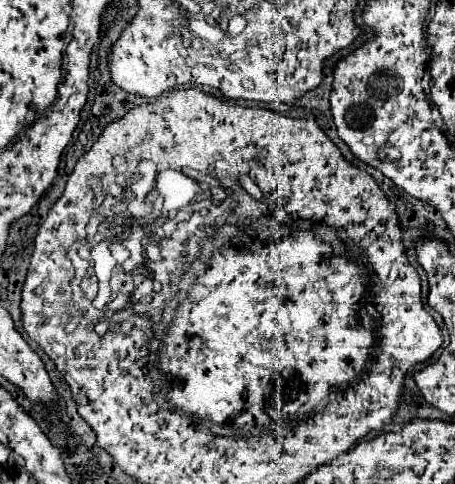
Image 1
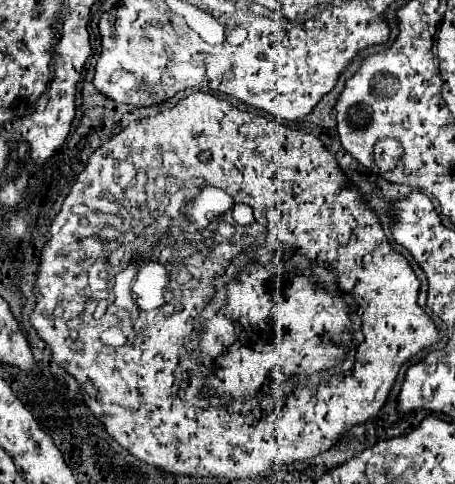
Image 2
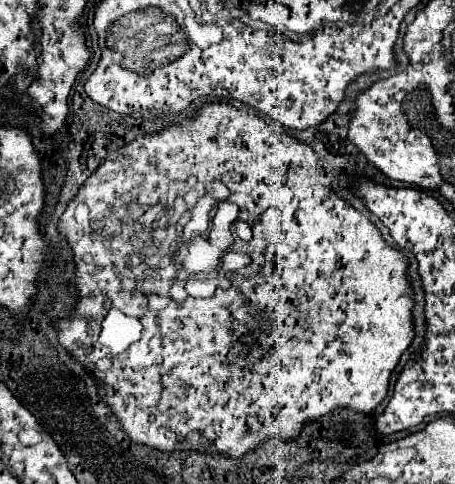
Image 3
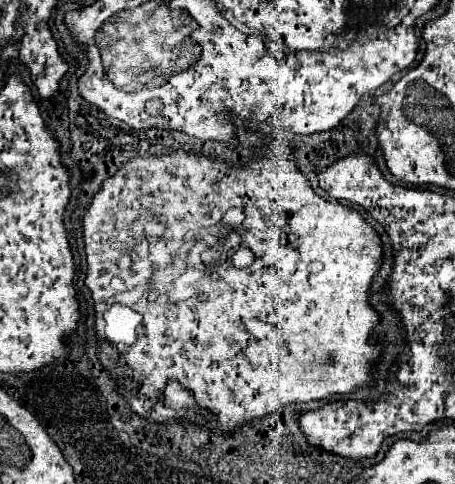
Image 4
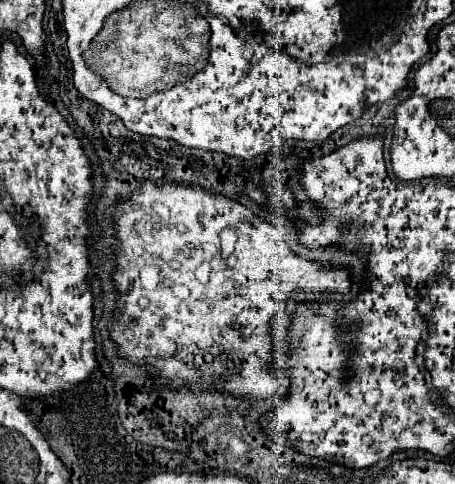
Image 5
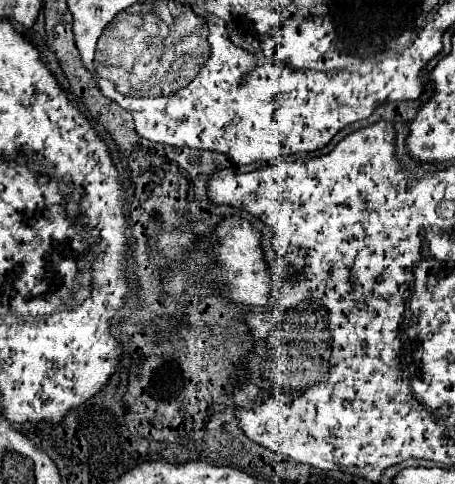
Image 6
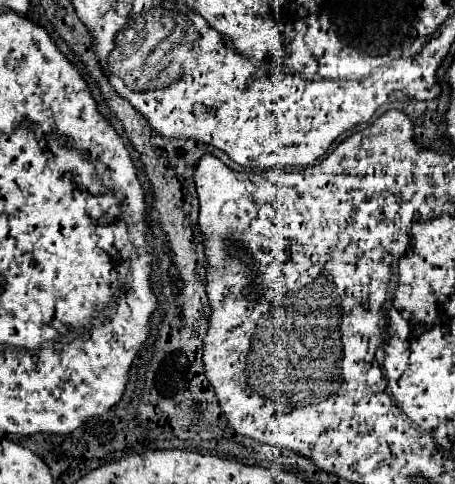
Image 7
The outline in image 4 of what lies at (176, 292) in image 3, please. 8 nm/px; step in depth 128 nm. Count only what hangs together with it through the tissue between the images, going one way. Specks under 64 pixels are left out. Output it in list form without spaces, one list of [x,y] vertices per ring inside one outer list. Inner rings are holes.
[[[264,140],[268,144],[268,150],[264,152],[264,158],[252,160],[248,162],[244,168],[234,168],[230,164],[224,164],[220,160],[210,160],[198,154],[186,154],[186,152],[176,152],[176,154],[164,154],[164,156],[134,156],[122,170],[118,170],[114,176],[110,176],[108,180],[104,180],[100,192],[92,198],[86,214],[82,216],[82,224],[84,224],[84,244],[86,244],[86,254],[88,254],[88,276],[86,276],[86,286],[92,290],[94,302],[96,302],[96,326],[98,326],[98,334],[100,334],[100,322],[102,322],[102,314],[112,306],[112,304],[122,304],[122,306],[130,306],[132,310],[142,314],[142,324],[138,326],[136,332],[136,342],[130,344],[124,352],[120,352],[118,362],[124,366],[128,376],[134,376],[136,380],[140,380],[140,388],[138,394],[130,392],[128,402],[132,406],[132,410],[152,422],[168,422],[168,420],[176,420],[176,418],[186,418],[190,422],[196,422],[196,418],[192,418],[190,414],[182,414],[182,412],[174,412],[172,408],[164,406],[162,402],[158,402],[158,398],[164,392],[164,386],[168,380],[178,380],[180,384],[188,384],[188,390],[196,396],[198,404],[202,406],[202,410],[208,414],[202,424],[208,424],[212,430],[218,432],[234,432],[240,428],[240,424],[250,422],[252,418],[262,418],[266,414],[276,412],[282,404],[290,404],[290,402],[312,402],[312,400],[322,400],[328,398],[332,394],[348,394],[356,388],[364,388],[370,384],[370,368],[374,364],[374,360],[380,356],[378,346],[368,346],[368,338],[370,338],[370,330],[378,324],[378,314],[376,310],[372,310],[368,306],[368,284],[372,280],[372,276],[378,272],[380,262],[382,262],[382,246],[380,246],[380,236],[372,230],[372,226],[368,222],[362,220],[362,216],[342,204],[332,204],[326,202],[324,198],[320,198],[308,184],[306,176],[298,172],[294,156],[292,156],[292,148],[286,142],[276,144],[274,140]],[[240,206],[244,210],[244,228],[242,228],[242,246],[250,248],[254,252],[254,262],[248,268],[236,268],[232,264],[232,252],[228,252],[226,262],[222,262],[222,266],[211,276],[208,274],[206,278],[200,276],[202,271],[189,271],[192,274],[198,272],[198,282],[184,285],[184,298],[174,298],[174,302],[170,302],[174,284],[182,279],[177,279],[180,274],[184,274],[188,270],[188,254],[192,250],[192,246],[198,240],[204,240],[208,246],[212,246],[212,236],[210,236],[210,228],[214,224],[218,224],[222,220],[222,216],[228,212],[228,208]]]

